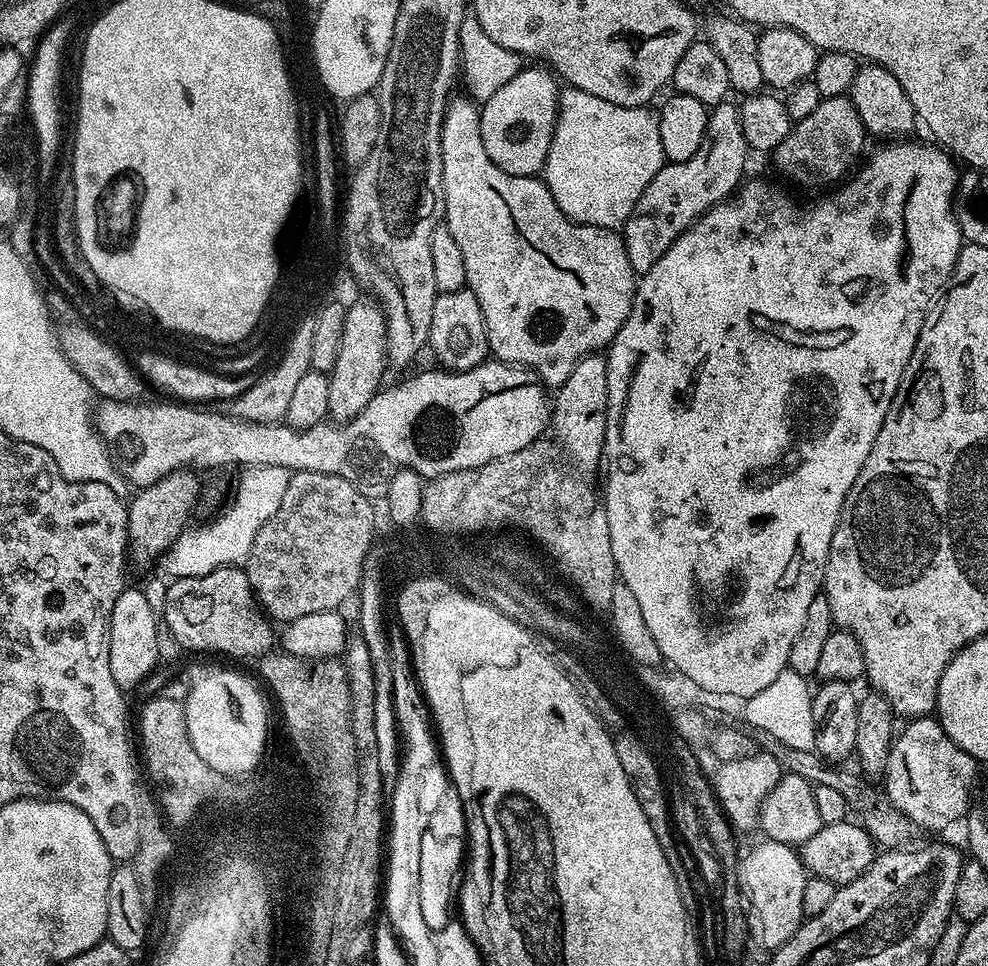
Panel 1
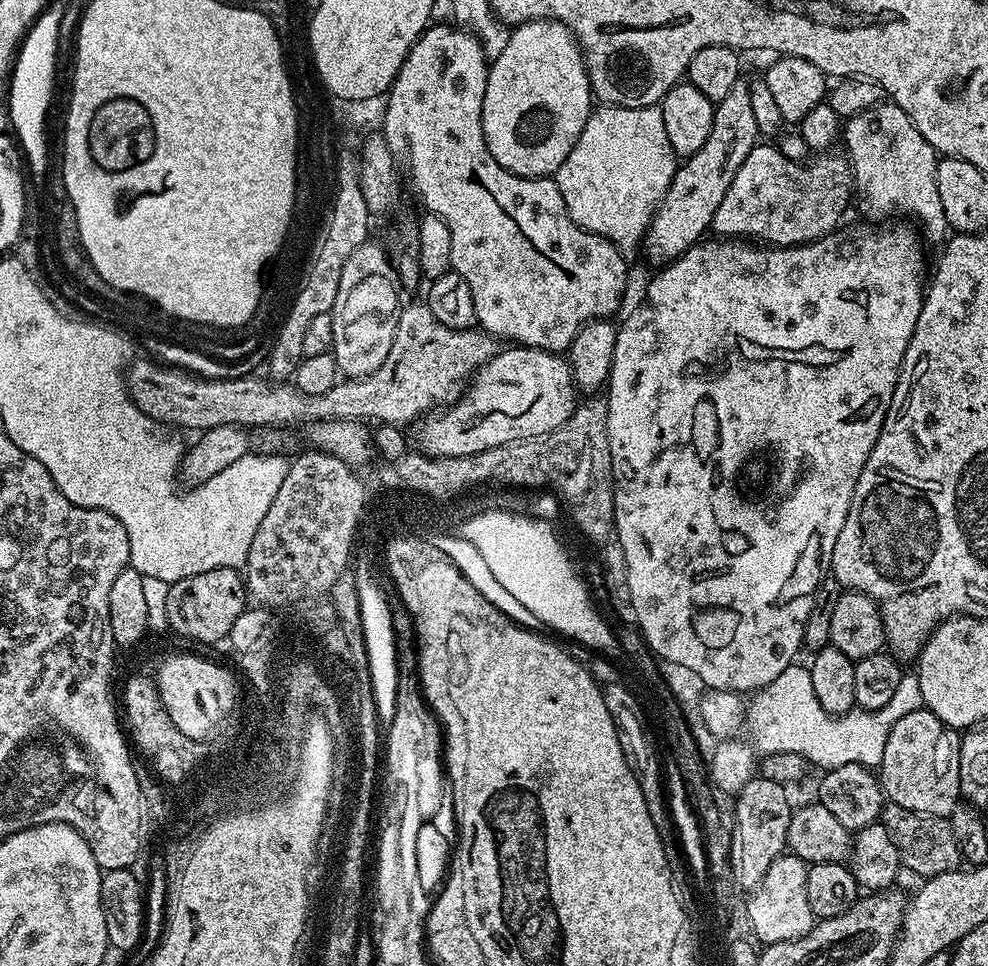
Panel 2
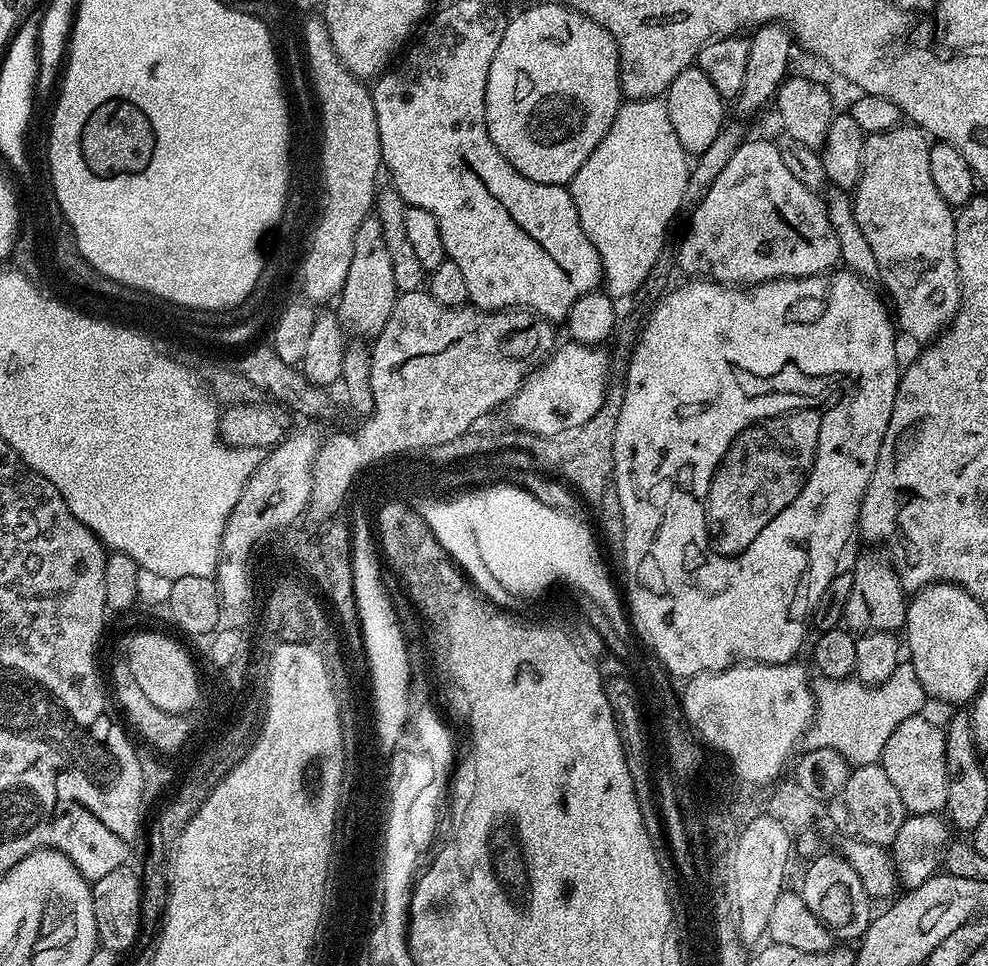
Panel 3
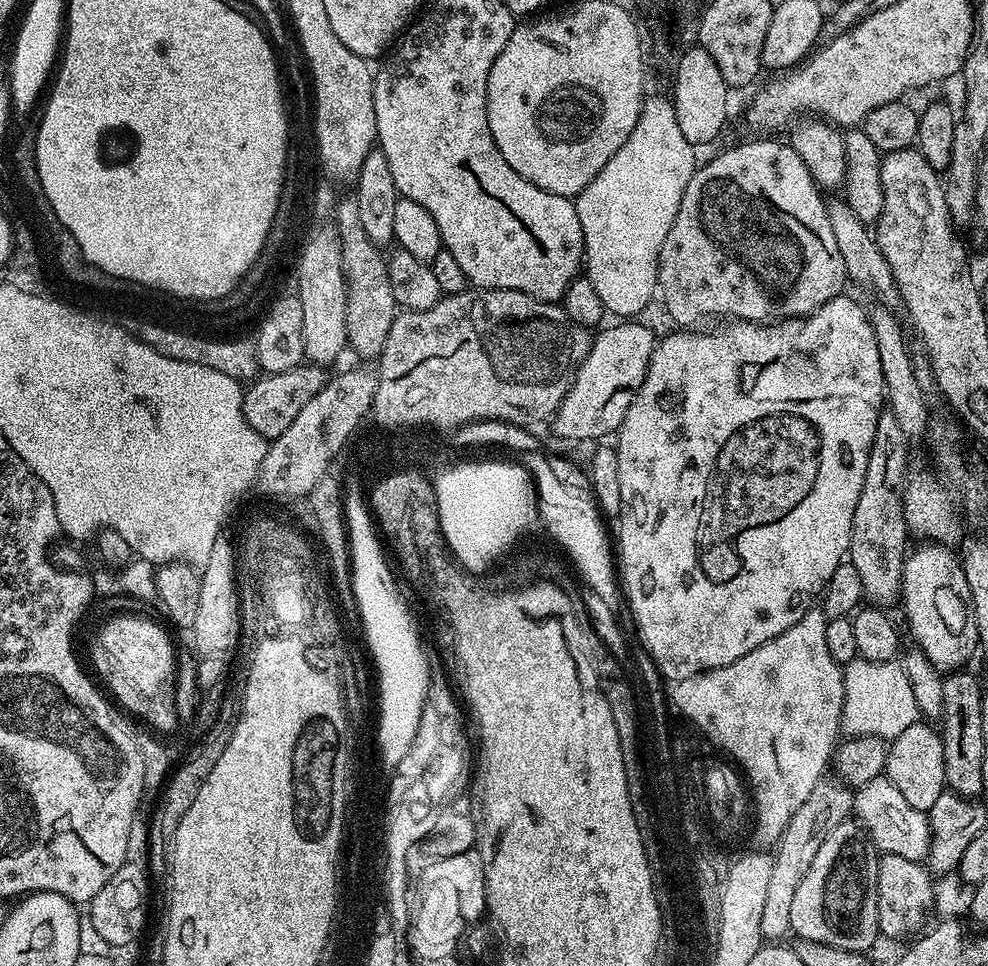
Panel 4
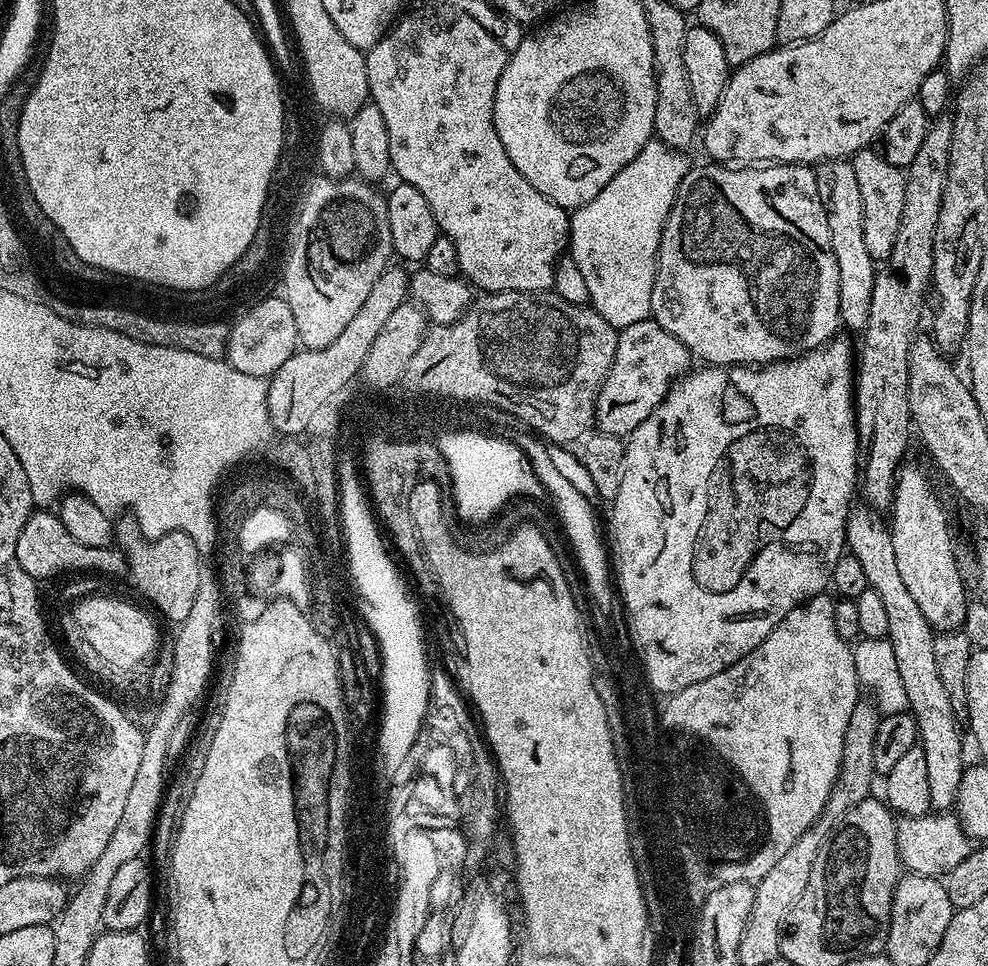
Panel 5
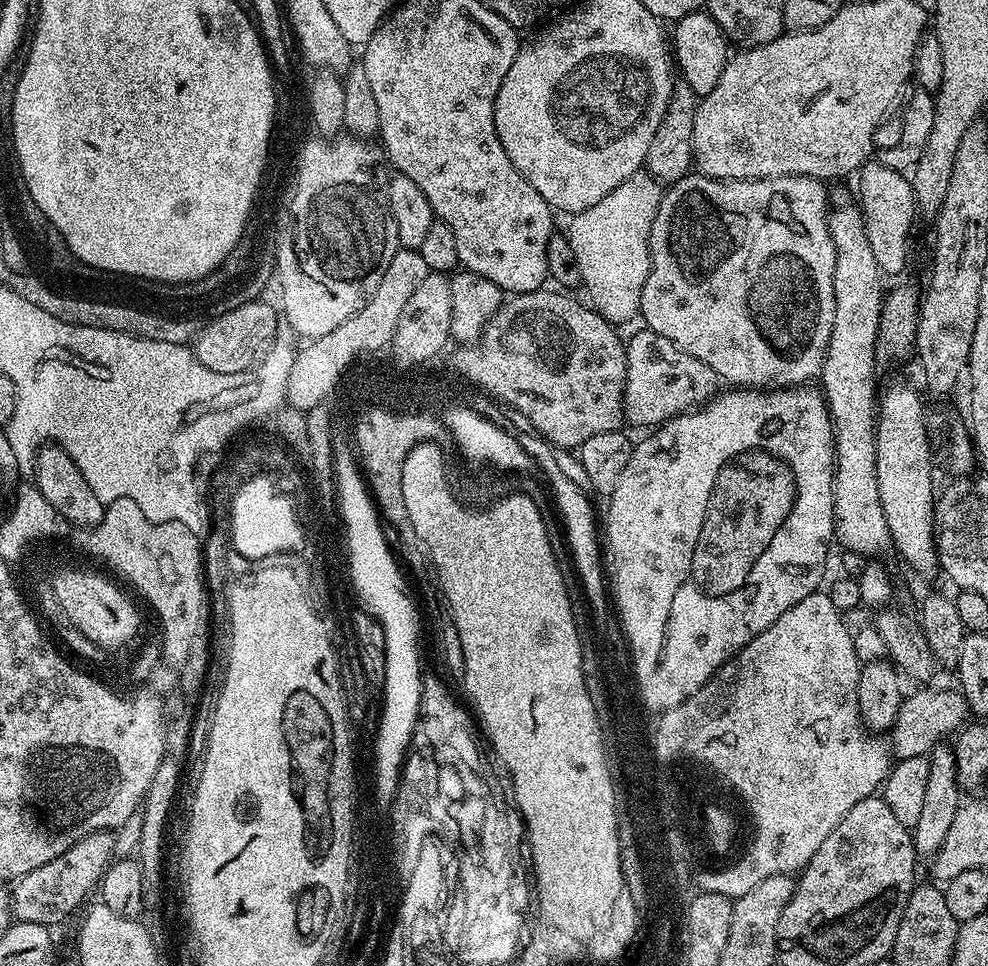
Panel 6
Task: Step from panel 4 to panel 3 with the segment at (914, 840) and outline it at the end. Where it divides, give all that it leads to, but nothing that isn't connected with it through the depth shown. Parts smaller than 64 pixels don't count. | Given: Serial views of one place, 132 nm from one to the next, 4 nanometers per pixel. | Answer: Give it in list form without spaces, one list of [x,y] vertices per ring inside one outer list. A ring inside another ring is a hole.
[[[879,763],[853,767],[846,778],[846,784],[827,801],[826,808],[841,837],[853,836],[885,846],[892,845],[906,815],[898,789],[890,783],[890,777]]]

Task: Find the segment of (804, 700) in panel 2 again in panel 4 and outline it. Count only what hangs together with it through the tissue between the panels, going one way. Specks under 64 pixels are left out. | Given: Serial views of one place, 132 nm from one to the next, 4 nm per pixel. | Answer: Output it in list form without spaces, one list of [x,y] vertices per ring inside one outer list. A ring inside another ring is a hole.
[[[857,658],[843,665],[843,670],[844,705],[840,726],[848,736],[877,736],[880,740],[890,742],[902,734],[906,726],[921,719],[903,663],[896,660],[870,662]]]

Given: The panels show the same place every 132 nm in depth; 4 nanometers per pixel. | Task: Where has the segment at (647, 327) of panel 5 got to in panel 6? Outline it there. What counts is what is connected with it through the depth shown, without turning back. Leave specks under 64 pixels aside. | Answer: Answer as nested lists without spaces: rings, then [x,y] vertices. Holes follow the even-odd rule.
[[[647,330],[636,332],[632,337],[627,337],[624,353],[624,418],[629,425],[632,423],[644,428],[647,424],[665,424],[671,416],[680,416],[689,409],[695,410],[707,404],[717,391],[717,381],[710,366],[686,354],[678,345],[670,342],[670,338],[662,338],[662,334]]]

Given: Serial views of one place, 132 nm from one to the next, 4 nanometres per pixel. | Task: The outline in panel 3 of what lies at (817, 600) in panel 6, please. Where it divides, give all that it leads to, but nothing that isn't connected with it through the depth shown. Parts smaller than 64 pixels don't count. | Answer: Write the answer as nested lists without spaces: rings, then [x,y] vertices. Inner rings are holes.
[[[741,662],[721,672],[702,672],[683,685],[688,710],[683,715],[691,727],[698,730],[705,745],[713,744],[721,757],[736,762],[736,768],[749,780],[768,780],[780,769],[784,757],[794,752],[801,743],[814,715],[814,701],[810,675],[800,662],[787,664],[749,664]]]

